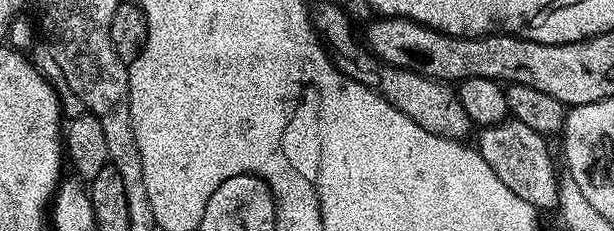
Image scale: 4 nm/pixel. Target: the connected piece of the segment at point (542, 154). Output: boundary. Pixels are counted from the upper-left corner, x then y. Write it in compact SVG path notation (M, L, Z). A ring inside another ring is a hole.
M512 119L500 121L497 125L486 125L475 140L475 148L483 155L487 167L499 175L505 186L511 187L519 199L527 199L538 211L552 210L557 203L558 170L553 170L553 157L545 146L546 138L540 133L531 131L527 123Z

